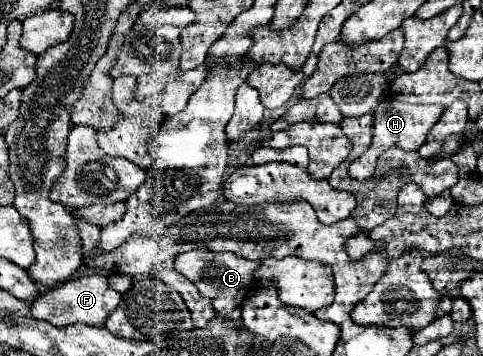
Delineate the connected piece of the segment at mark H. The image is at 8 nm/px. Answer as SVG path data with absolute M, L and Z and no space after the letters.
M386 100L386 102L380 102L378 108L374 110L374 136L372 136L372 144L366 148L366 152L348 164L348 174L350 178L358 180L358 182L366 182L366 180L372 180L374 176L374 170L376 170L376 160L378 156L390 148L390 146L398 146L398 148L404 148L404 150L418 150L430 128L438 122L438 118L442 116L444 108L440 106L422 106L422 104L406 104L406 102L398 102L398 100Z

